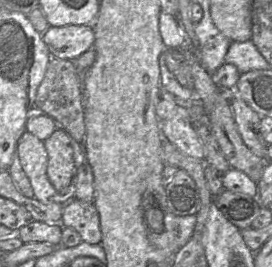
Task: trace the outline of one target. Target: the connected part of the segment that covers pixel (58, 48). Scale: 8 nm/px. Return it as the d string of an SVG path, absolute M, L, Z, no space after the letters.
M92 25L49 26L42 40L52 58L75 60L93 48L95 33Z

